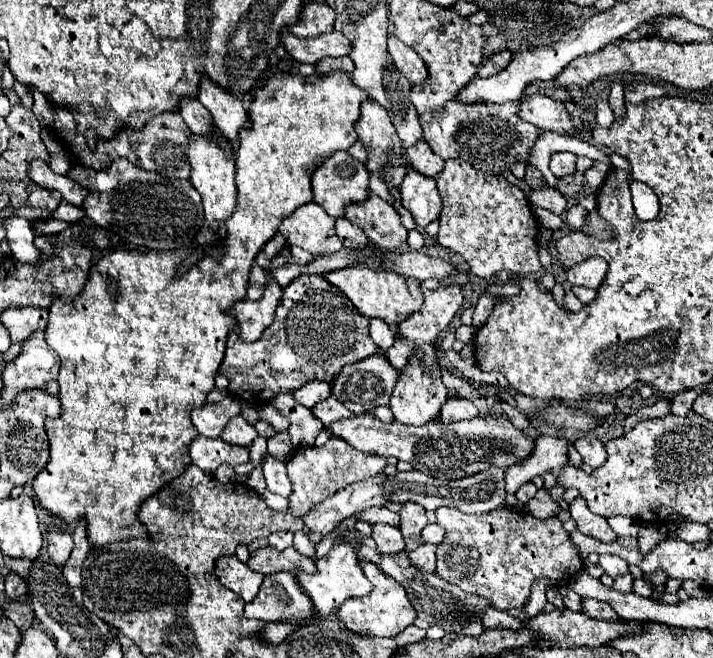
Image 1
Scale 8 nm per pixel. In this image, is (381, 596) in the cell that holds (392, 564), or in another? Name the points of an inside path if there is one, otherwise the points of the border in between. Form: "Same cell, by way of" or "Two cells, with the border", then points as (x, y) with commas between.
Two cells, with the border (361, 560), (375, 563), (384, 573), (387, 573), (390, 577), (396, 579), (400, 585), (403, 585), (408, 594), (408, 599), (410, 599), (417, 614)

